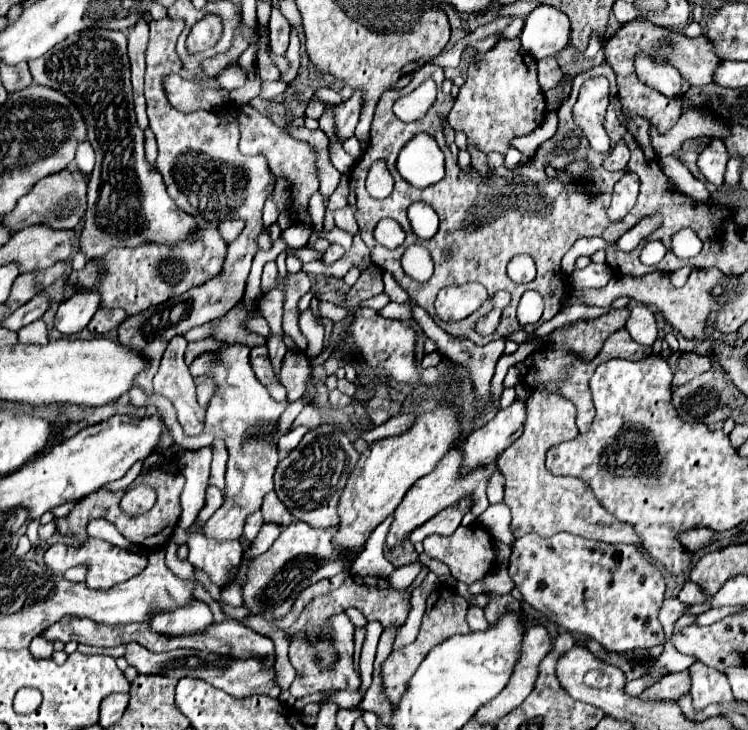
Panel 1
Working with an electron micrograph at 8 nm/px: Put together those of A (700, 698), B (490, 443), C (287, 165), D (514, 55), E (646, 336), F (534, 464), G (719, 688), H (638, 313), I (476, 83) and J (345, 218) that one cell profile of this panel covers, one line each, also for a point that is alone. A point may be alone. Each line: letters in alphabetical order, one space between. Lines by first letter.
A G
B
C
D I
E H
F
J

